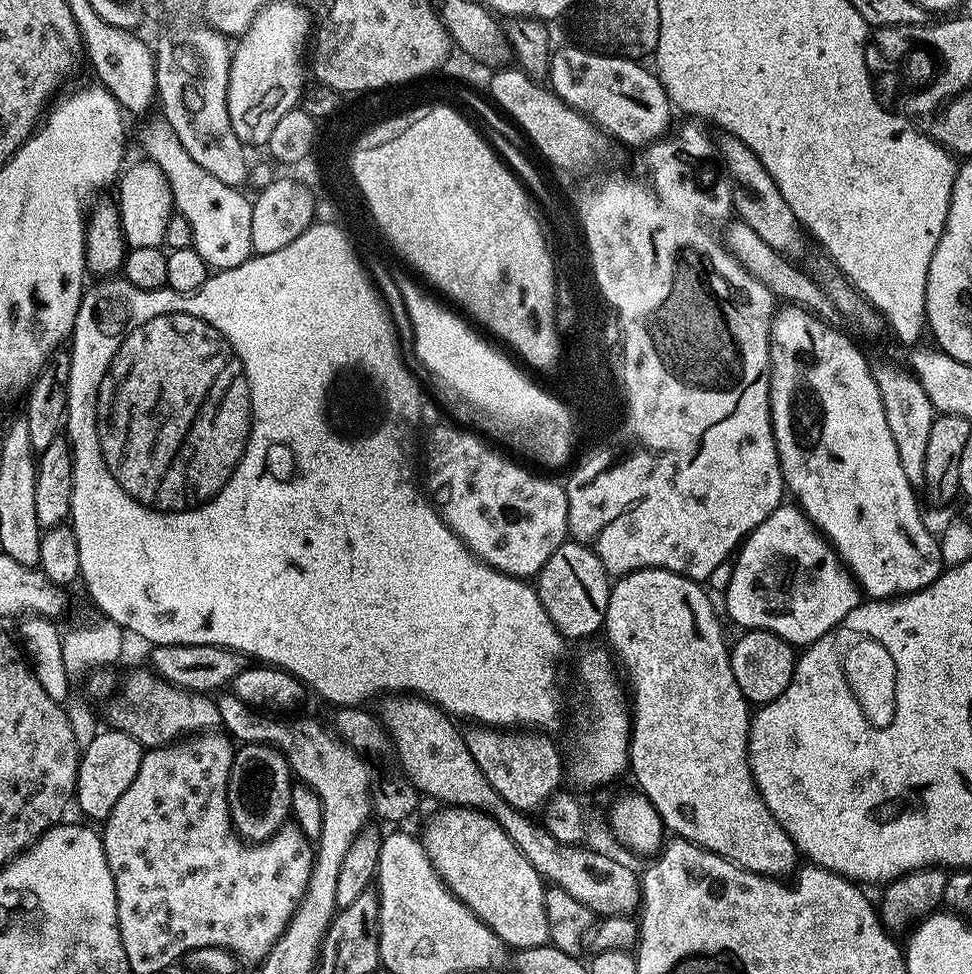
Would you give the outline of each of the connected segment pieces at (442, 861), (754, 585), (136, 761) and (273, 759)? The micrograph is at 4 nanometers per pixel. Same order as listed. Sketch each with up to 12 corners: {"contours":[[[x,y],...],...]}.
{"contours":[[[487,812],[422,835],[436,872],[509,949],[549,943],[546,881]],[[781,503],[735,553],[744,630],[807,646],[862,603],[827,539]],[[100,730],[82,748],[75,807],[107,820],[145,749]],[[265,744],[237,747],[233,829],[267,842],[289,819],[292,769]]]}

